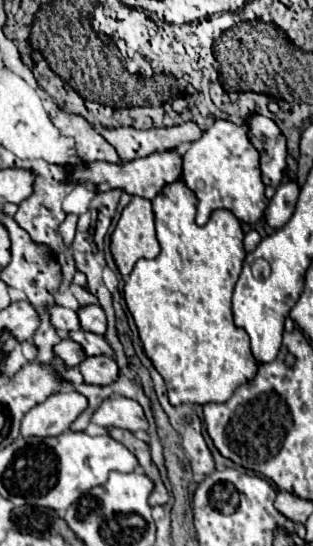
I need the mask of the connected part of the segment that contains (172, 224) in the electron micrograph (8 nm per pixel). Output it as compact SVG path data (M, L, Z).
M176 180L152 200L156 216L156 234L162 252L154 260L138 260L126 286L124 300L136 322L146 356L166 382L172 406L178 404L224 404L238 386L250 382L256 372L256 360L250 352L248 336L232 322L232 294L234 284L244 264L244 232L238 218L228 210L216 210L206 226L196 226L196 196Z

